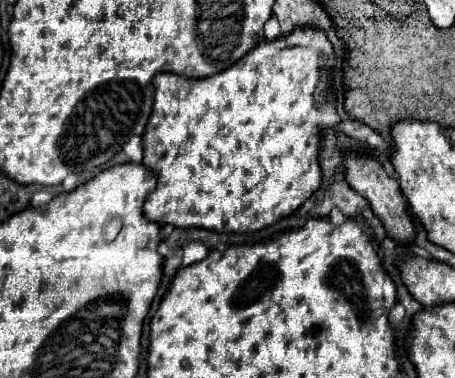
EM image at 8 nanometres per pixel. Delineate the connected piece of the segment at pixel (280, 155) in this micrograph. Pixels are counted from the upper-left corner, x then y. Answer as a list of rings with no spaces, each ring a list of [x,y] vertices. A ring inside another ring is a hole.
[[[300,28],[294,30],[292,34],[288,34],[286,38],[278,38],[272,42],[262,42],[258,44],[254,50],[250,50],[244,58],[240,58],[232,68],[218,72],[216,76],[210,78],[202,78],[202,80],[190,80],[178,74],[156,74],[152,84],[154,84],[154,106],[152,106],[152,116],[146,124],[142,142],[144,142],[144,158],[142,164],[152,170],[158,176],[158,184],[156,190],[148,194],[146,202],[144,202],[144,216],[160,226],[164,224],[172,224],[176,228],[206,228],[206,230],[216,230],[216,232],[258,232],[274,222],[278,222],[280,218],[290,216],[292,212],[296,212],[300,208],[302,202],[306,202],[318,188],[322,182],[322,172],[318,166],[318,128],[320,126],[336,126],[338,124],[338,114],[334,108],[334,98],[332,98],[332,90],[328,88],[328,76],[330,76],[330,66],[334,64],[334,56],[332,56],[332,44],[328,42],[328,38],[324,36],[324,32],[320,30],[312,30],[312,28]]]

